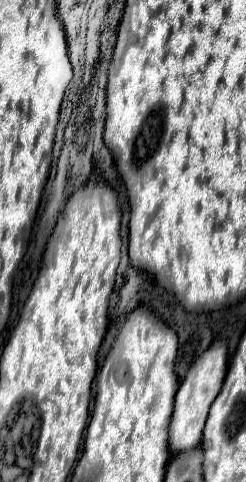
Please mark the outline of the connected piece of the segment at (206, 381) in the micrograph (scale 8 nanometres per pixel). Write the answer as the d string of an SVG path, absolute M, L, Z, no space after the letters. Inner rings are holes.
M214 341L188 369L186 379L182 381L178 393L176 393L176 403L174 403L174 413L170 419L170 451L174 455L178 453L186 453L190 449L196 449L200 445L202 439L202 429L206 425L206 417L208 417L208 409L212 405L212 401L216 399L224 377L228 371L228 345L226 341Z

